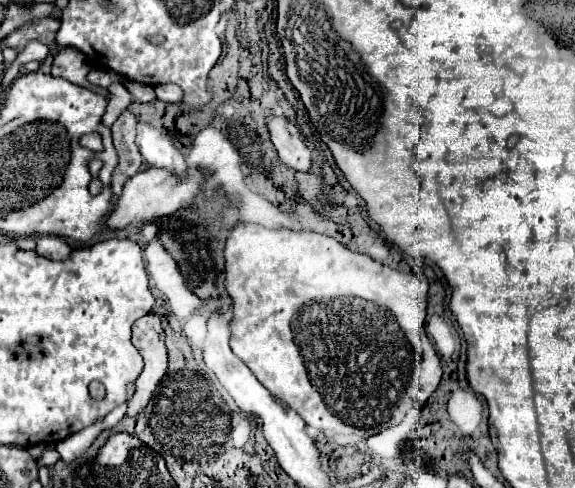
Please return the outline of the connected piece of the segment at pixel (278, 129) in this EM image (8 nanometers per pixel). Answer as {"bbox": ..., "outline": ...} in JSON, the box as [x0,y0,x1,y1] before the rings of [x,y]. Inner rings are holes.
{"bbox":[268,117,312,171],"outline":[[[272,117],[268,121],[272,143],[280,155],[280,159],[294,171],[312,171],[312,151],[302,139],[302,133],[296,125]]]}

